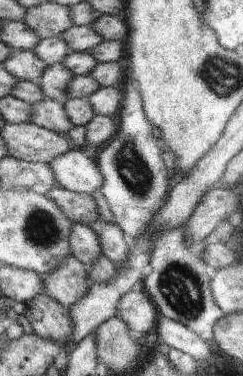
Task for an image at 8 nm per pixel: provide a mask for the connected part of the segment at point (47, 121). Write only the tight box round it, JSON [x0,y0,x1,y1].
[29,97,74,134]

